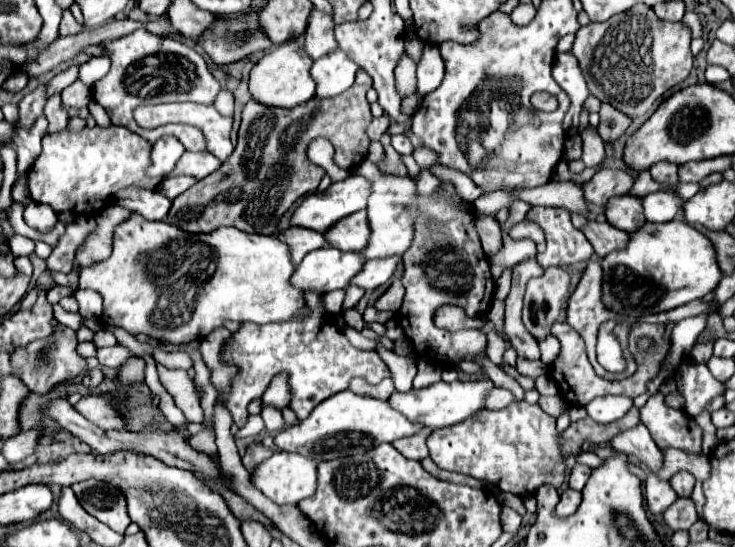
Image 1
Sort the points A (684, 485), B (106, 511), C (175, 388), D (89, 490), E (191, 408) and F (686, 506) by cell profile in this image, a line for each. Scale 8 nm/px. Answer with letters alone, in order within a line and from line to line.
A
B D
C E
F

